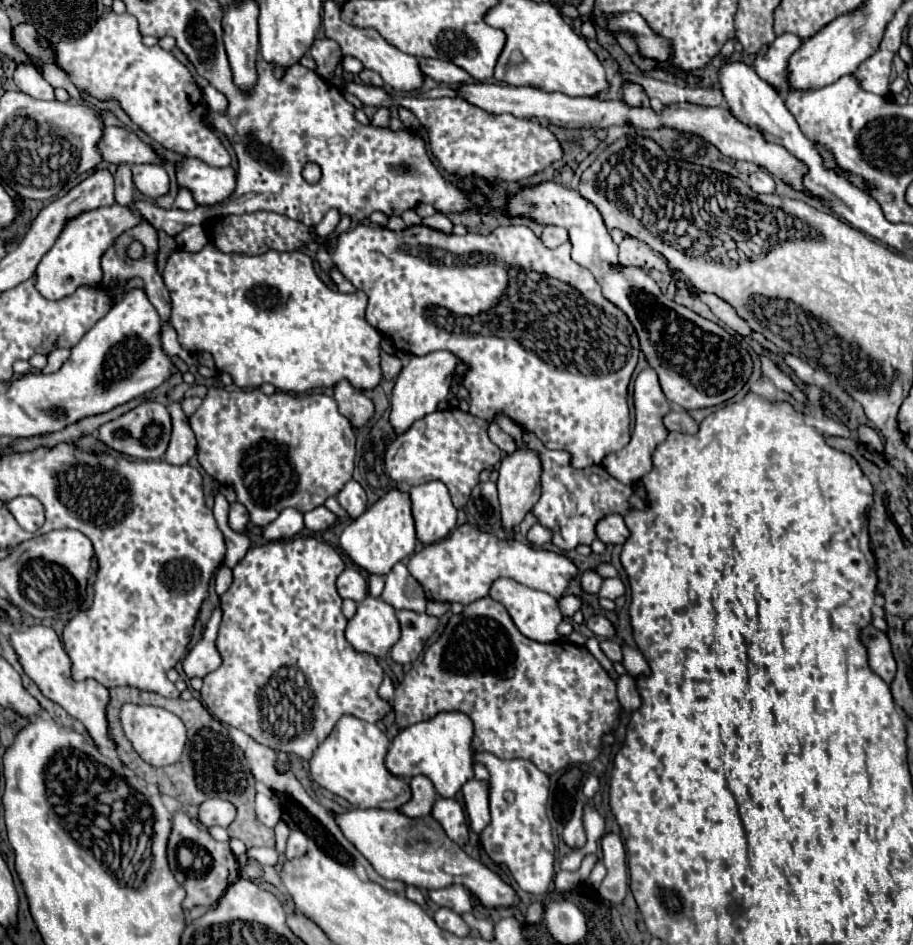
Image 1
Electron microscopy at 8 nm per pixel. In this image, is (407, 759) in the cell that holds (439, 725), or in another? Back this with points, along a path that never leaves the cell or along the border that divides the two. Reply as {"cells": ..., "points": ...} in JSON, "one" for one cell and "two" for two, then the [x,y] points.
{"cells":"one","points":[[428,746]]}

